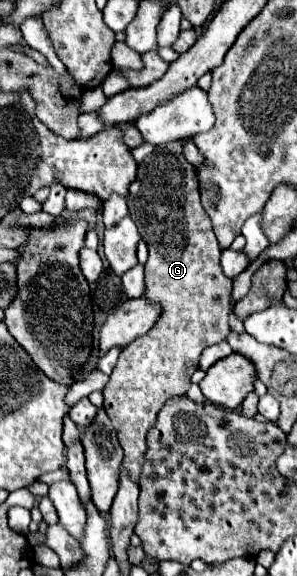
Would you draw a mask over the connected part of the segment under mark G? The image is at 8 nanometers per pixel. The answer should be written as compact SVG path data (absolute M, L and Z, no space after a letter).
M183 141L159 145L145 157L139 163L137 179L131 183L127 195L129 215L149 247L145 297L159 305L159 319L145 335L123 347L103 395L105 409L125 451L123 463L137 481L147 449L145 433L153 425L157 411L167 397L187 393L191 375L199 367L201 351L227 339L231 333L231 279L221 271L221 249L211 219L199 201L195 167L183 157L181 145Z

